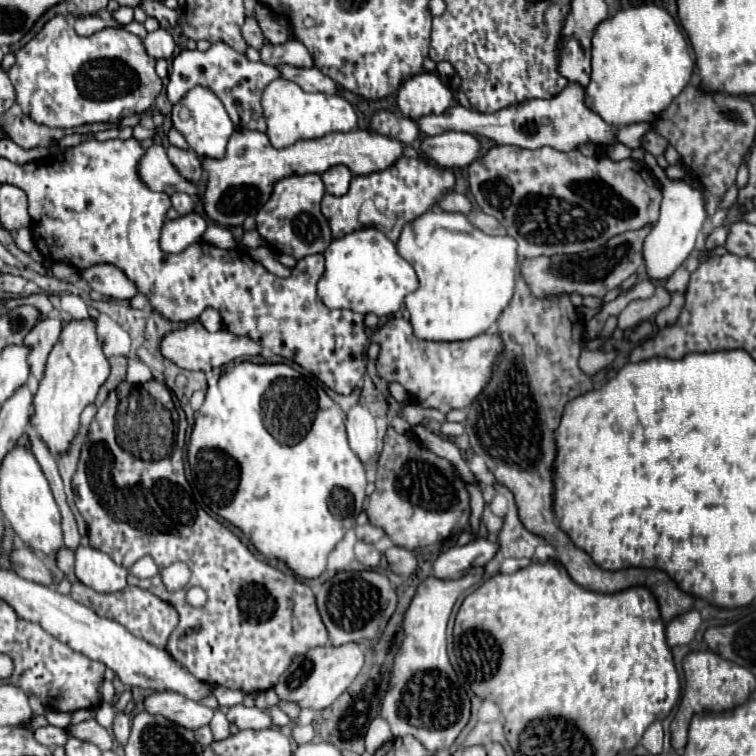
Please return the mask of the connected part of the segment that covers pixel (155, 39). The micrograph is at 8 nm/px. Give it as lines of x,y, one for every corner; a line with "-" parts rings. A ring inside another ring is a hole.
156,29
156,31
148,33
148,37
142,41
145,49
148,49
148,53
156,59
160,59
160,57
170,59
174,53
174,47
176,47
172,35
166,29

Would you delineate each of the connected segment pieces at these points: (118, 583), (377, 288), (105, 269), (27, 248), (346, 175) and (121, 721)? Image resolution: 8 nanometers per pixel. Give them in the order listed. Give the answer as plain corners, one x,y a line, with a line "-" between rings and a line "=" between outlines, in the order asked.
78,547
76,549
76,577
92,587
98,593
114,593
124,589
128,571
116,565
106,553
94,547
=
360,229
334,239
324,253
326,271
318,283
318,295
330,309
350,309
356,313
374,313
378,317
396,313
404,297
418,289
414,267
402,259
396,245
378,229
=
94,265
90,269
80,271
80,275
90,285
92,291
106,297
132,299
138,293
138,287
134,285
134,281
130,281
126,273
122,273
122,269
114,265
=
20,229
16,231
16,245
18,249
22,249
24,253
30,253
34,249
34,241
32,241
32,233
28,229
=
334,165
322,173
322,181
330,195
344,195
352,181
352,171
346,165
=
118,713
116,719
114,719
114,735
116,735
116,741
120,745
126,745
128,741
128,735
130,735
130,719
124,715
124,713

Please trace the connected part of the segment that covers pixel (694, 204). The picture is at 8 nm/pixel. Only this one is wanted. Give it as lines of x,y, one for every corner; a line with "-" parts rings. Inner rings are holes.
646,151
646,165
650,167
652,175
658,179
664,197
662,197
662,205
660,205
658,223
656,223
656,227
650,229
650,233
644,241
644,247
642,247
642,255
644,255
648,277
654,281
662,281
662,279
668,279
696,247
696,239
698,239
704,219
706,219
704,193
700,189
688,185
684,179
678,179
678,181
668,179
664,175
662,167
658,167
656,157
648,151

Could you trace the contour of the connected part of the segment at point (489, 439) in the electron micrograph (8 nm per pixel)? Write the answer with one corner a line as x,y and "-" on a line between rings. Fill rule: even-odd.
518,277
516,279
516,291
514,291
514,299
510,303
508,309
504,309
504,313
498,319
498,335
502,337
502,353
498,355
498,361
494,363
492,369
492,377
486,383
486,389
482,389
482,393
470,403
468,407
468,415
466,415
466,423
464,429
470,437
470,447
476,455
482,455
488,471
492,471
492,475
496,477
498,483
506,485
518,505
518,515
522,517
522,525
526,525
526,529
530,529
530,533
538,533
538,537
542,537
546,543
550,543
556,551
558,551
558,561
566,567
566,571
570,573
570,577
582,585
584,589
594,589
596,593
618,593
622,589
630,589
630,585
646,585
646,589
650,589
650,593
654,593
654,599
658,601
660,613
664,623
668,623
670,619
678,617
680,613
686,613
692,609
694,597
680,591
678,585
660,569
642,569
642,567
630,567
630,569
622,569
622,571
602,571
592,557
578,549
570,537
558,527
554,513
552,513
552,493
554,493
554,483
552,483
552,463
556,457
556,445
554,445
554,429
560,423
562,411
568,403
568,399
580,397
588,391
592,391
592,383
590,377
580,371
578,367
578,357
582,351
582,341
584,341
584,327
582,327
582,319
576,311
576,307
570,303
570,299
564,295
560,299
536,299
528,285

